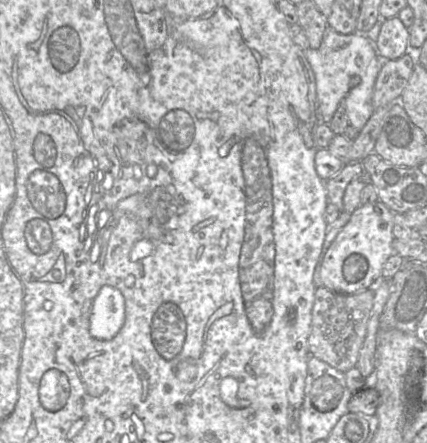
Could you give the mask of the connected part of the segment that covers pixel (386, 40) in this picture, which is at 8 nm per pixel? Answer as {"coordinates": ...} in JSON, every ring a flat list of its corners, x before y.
{"coordinates":[[398,16,387,18,381,26,376,40,382,60,398,59,409,49,409,28]]}

